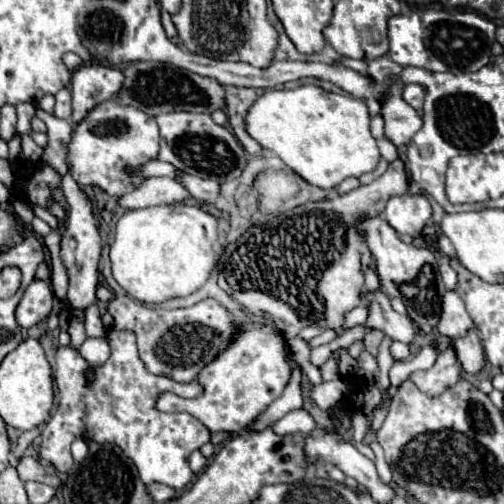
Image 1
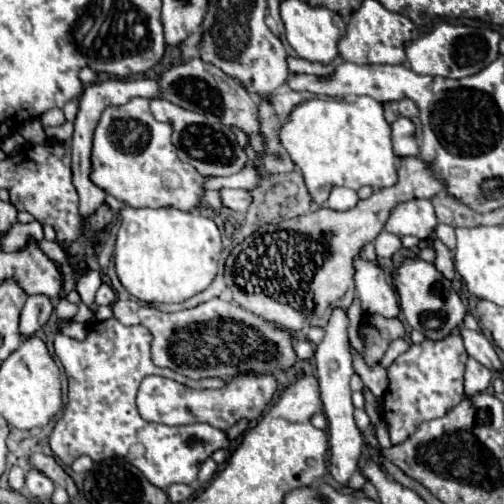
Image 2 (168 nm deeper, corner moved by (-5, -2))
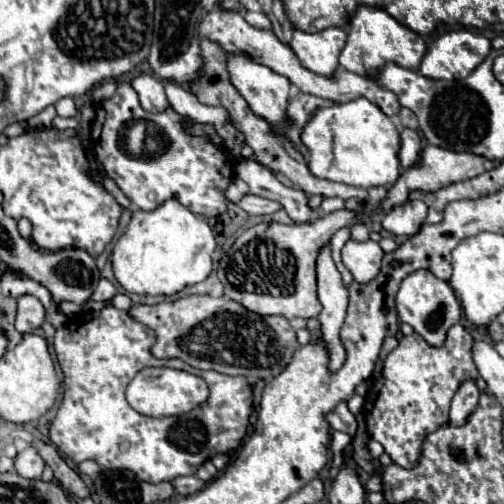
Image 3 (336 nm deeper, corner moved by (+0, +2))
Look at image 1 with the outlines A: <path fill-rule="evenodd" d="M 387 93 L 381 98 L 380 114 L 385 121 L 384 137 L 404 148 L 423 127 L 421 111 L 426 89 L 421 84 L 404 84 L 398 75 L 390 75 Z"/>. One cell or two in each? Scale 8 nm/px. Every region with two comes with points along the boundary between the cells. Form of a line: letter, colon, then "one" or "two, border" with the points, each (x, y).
A: two, border (405, 84), (402, 89), (402, 97), (420, 112)

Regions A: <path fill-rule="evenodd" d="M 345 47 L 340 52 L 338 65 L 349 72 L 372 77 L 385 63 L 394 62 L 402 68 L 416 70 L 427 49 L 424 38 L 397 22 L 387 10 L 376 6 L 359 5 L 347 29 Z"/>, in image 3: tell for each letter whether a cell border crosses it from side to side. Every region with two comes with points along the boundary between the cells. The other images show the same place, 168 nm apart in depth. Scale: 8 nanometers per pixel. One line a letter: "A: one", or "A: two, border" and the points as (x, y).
A: one

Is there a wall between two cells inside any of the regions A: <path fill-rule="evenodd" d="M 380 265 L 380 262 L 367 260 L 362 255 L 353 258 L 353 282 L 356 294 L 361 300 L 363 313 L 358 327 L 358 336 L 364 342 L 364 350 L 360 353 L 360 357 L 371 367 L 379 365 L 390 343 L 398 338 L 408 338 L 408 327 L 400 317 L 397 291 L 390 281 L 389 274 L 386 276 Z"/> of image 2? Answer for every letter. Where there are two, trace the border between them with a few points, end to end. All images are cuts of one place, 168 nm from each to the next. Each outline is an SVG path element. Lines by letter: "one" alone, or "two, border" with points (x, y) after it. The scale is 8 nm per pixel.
A: two, border (363, 313), (380, 313), (386, 317), (399, 316)

